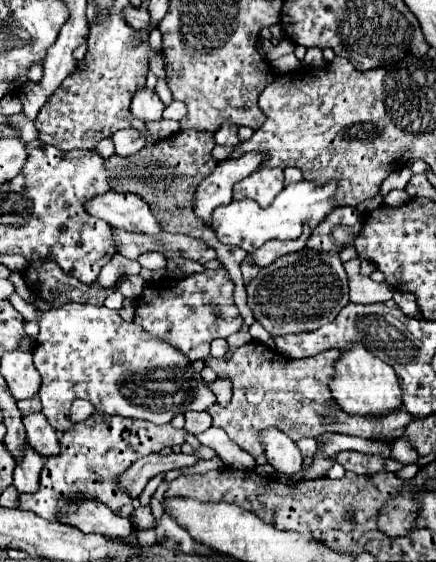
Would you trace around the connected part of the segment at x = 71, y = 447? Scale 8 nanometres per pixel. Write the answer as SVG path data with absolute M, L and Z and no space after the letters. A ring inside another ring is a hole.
M92 414L88 420L76 422L74 428L62 434L60 454L46 458L46 464L40 472L38 490L32 494L20 494L18 508L32 510L46 520L62 520L62 514L58 510L60 498L64 498L66 502L96 500L118 512L118 516L130 518L134 506L128 492L120 488L120 474L148 454L158 454L166 446L182 446L186 442L186 434L188 432L184 428L174 428L170 422L156 426L144 420Z

